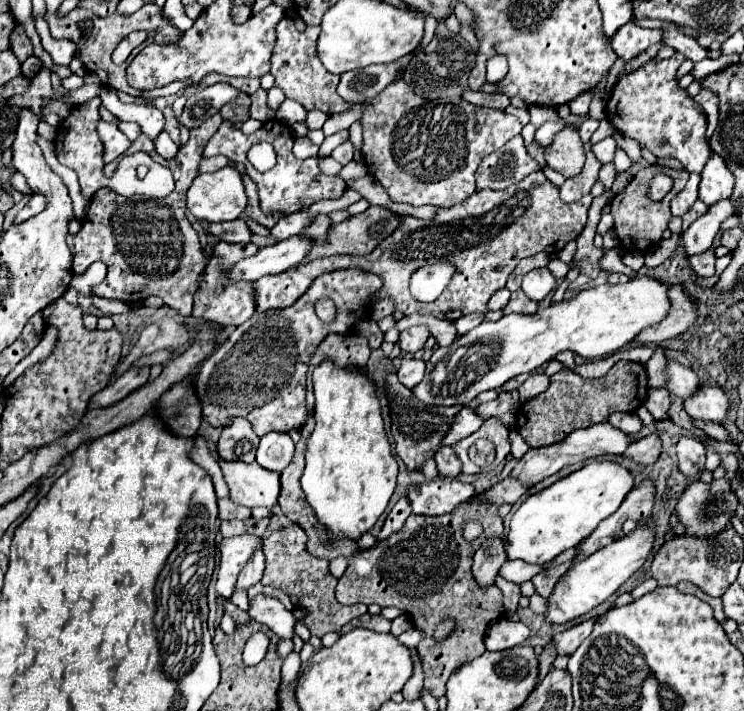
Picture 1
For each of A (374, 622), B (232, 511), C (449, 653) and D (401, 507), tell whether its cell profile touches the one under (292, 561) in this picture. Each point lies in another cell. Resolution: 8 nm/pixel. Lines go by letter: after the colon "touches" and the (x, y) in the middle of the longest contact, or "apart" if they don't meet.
A: touches (352, 619)
B: apart
C: touches (306, 543)
D: apart

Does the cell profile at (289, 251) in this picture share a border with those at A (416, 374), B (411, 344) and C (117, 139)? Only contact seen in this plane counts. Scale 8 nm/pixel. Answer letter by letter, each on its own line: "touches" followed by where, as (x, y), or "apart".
A: apart
B: apart
C: apart

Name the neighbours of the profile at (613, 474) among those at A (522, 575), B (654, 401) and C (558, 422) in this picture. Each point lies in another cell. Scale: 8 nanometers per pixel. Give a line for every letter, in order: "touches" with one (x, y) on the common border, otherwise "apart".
A: touches (527, 562)
B: apart
C: apart

